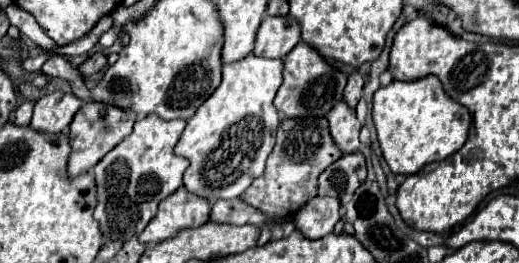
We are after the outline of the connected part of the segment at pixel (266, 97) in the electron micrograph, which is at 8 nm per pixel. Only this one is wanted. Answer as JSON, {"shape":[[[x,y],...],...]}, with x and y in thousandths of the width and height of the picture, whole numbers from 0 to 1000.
{"shape":[[[476,209],[457,240],[441,240],[430,255],[426,323],[414,354],[380,414],[380,430],[360,460],[360,483],[337,551],[337,589],[349,589],[364,612],[364,635],[353,665],[353,703],[372,741],[387,741],[403,764],[403,779],[422,757],[457,757],[487,681],[503,673],[511,650],[514,589],[530,551],[530,506],[538,483],[538,437],[526,407],[526,369],[545,316],[541,293],[545,232],[538,224],[507,224],[491,209]]]}

